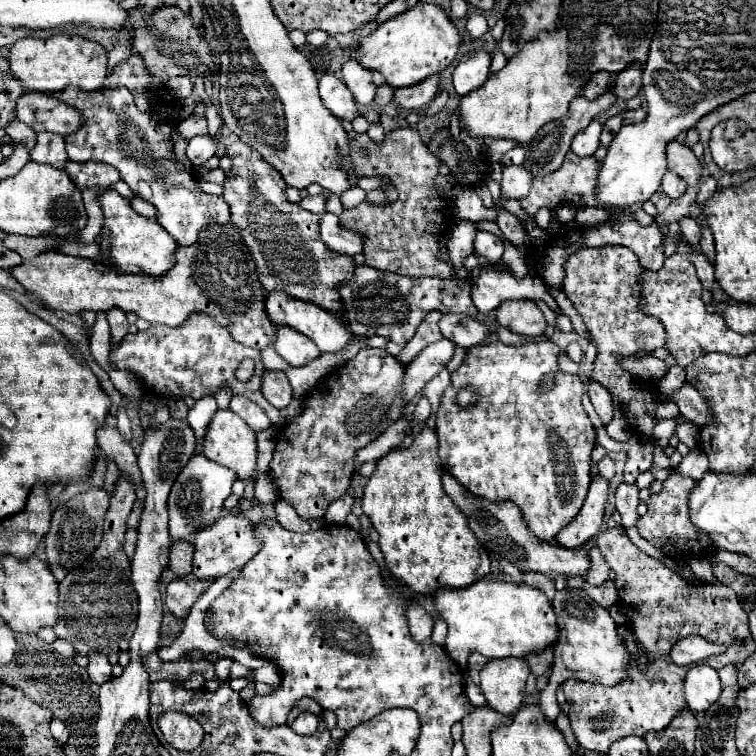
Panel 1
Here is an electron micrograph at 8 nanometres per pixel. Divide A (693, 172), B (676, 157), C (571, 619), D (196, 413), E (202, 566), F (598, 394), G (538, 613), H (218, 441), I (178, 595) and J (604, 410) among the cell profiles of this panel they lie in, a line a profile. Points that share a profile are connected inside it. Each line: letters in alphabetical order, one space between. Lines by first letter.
A B
C
D
E
F J
G
H
I

